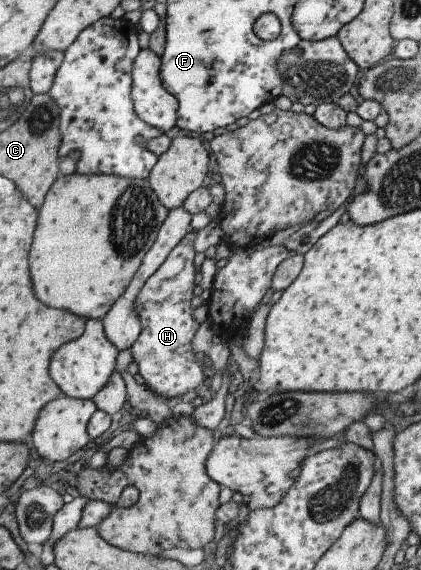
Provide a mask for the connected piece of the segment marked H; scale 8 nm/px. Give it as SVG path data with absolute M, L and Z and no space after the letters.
M190 229L180 242L168 253L164 262L154 271L151 277L144 282L139 293L133 300L133 307L140 323L140 332L129 348L132 361L136 362L137 373L143 378L143 384L153 394L163 397L168 402L177 400L189 390L195 390L203 381L203 364L200 355L193 355L190 351L190 341L198 328L190 314L190 299L197 293L197 275L194 273L193 258L195 255L192 242L196 230Z

